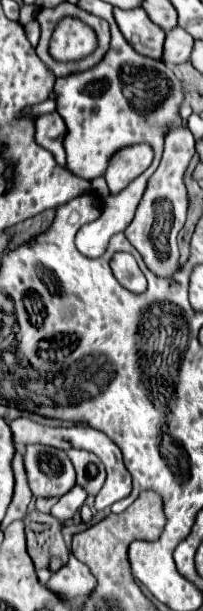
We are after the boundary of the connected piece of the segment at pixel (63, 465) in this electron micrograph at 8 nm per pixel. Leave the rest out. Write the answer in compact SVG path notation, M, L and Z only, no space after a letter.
M27 445L25 473L35 497L61 497L75 485L75 469L65 451L47 445Z

